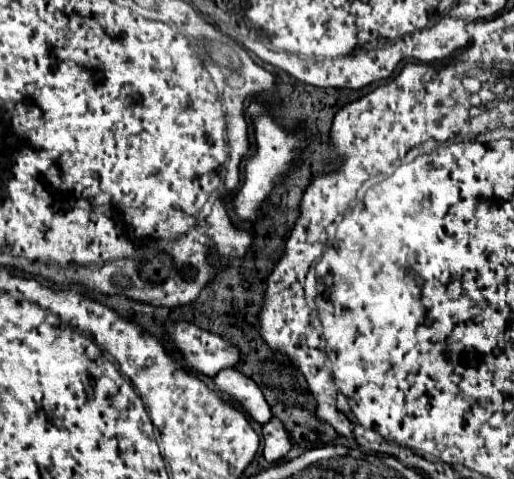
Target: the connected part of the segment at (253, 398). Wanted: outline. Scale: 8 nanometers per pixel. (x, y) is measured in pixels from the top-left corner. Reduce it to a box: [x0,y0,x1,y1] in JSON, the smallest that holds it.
[214,368,272,424]

